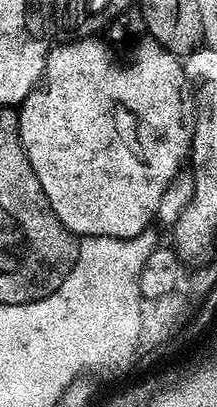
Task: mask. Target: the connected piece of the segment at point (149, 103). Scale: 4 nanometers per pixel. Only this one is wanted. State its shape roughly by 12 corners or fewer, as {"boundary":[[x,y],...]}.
{"boundary":[[55,43],[17,109],[79,238],[155,223],[198,120],[185,63]]}

